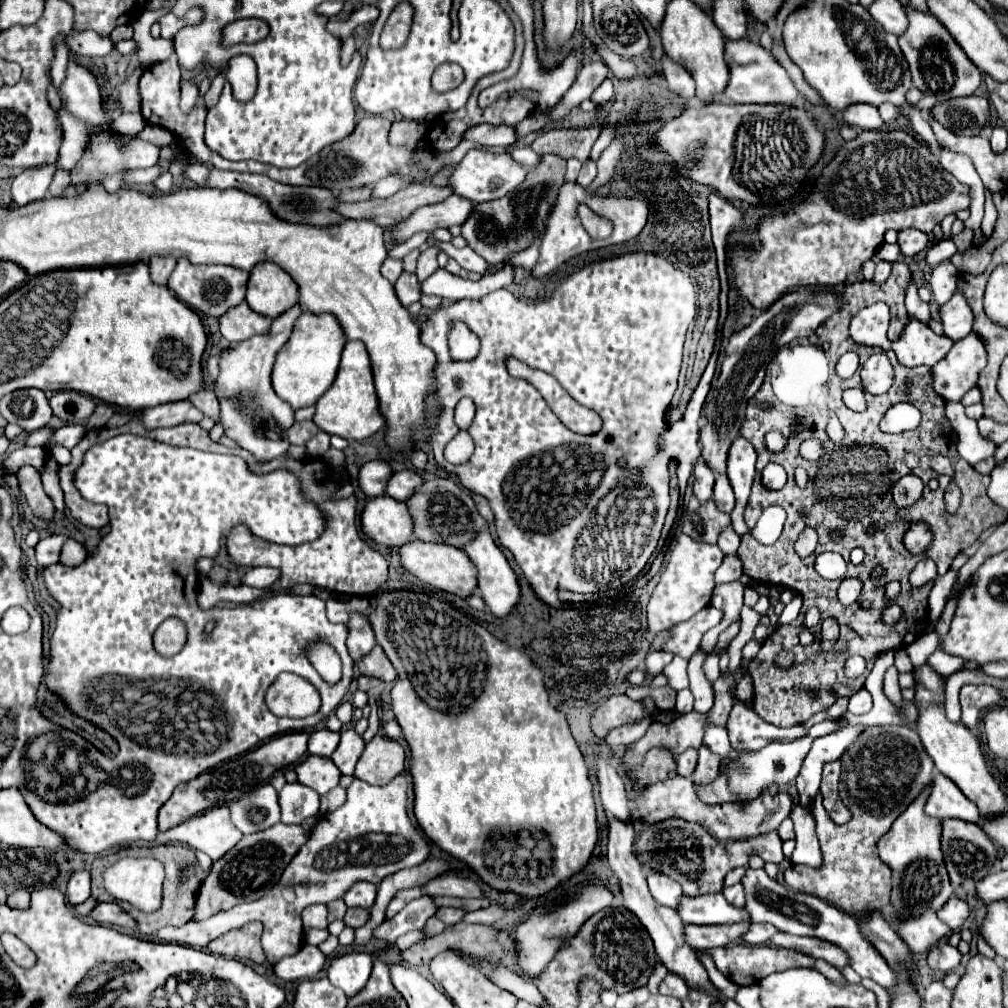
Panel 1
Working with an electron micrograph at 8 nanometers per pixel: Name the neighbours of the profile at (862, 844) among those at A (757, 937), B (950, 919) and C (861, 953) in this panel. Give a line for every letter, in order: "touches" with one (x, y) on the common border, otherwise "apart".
A: apart
B: apart
C: touches (819, 898)

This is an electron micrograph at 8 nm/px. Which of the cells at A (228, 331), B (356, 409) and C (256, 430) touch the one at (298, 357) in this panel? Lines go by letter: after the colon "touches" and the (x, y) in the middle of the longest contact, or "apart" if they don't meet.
A: apart
B: touches (335, 374)
C: touches (274, 363)

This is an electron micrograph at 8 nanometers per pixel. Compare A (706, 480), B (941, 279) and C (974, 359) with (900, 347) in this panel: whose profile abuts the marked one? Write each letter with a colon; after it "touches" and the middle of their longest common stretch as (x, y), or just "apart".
A: apart
B: apart
C: touches (945, 356)

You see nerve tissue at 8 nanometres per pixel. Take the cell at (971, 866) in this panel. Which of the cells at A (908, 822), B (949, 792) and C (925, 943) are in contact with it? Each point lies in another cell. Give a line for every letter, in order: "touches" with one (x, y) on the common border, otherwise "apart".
A: touches (943, 858)
B: touches (959, 818)
C: apart

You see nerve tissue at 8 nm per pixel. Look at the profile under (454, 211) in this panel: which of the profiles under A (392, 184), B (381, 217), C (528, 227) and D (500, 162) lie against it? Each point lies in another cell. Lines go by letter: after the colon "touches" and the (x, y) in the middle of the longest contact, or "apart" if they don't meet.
A: apart
B: touches (417, 208)
C: touches (469, 214)
D: touches (463, 197)

